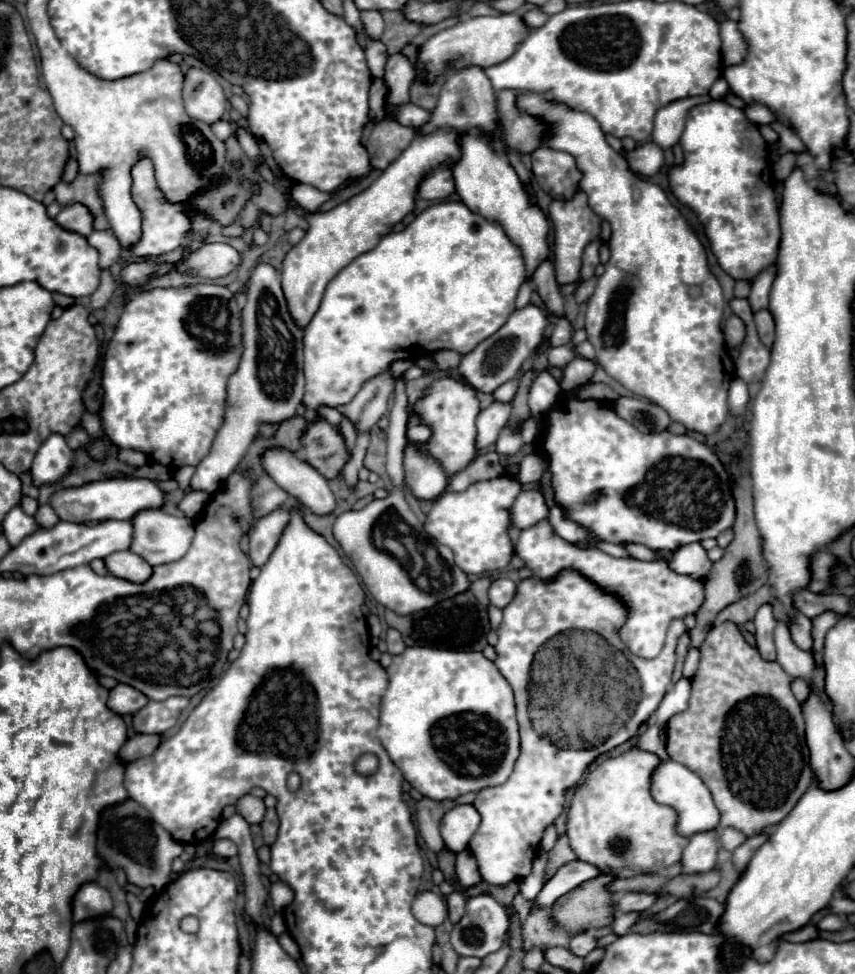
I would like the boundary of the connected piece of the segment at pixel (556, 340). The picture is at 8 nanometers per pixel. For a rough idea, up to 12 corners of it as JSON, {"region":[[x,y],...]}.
{"region":[[566,315],[558,317],[550,345],[566,345],[572,323]]}

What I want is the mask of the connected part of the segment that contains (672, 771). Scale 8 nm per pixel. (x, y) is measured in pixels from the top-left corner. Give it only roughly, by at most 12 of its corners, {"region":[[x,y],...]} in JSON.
{"region":[[672,759],[652,775],[656,803],[682,837],[716,831],[720,811],[696,773]]}

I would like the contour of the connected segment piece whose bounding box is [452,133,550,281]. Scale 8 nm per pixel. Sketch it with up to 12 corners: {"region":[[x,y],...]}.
{"region":[[460,139],[456,193],[504,229],[526,281],[550,257],[550,225],[506,157]]}

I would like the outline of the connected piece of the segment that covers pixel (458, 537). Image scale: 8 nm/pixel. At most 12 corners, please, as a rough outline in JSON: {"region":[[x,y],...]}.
{"region":[[508,475],[446,491],[424,531],[468,575],[512,559]]}

